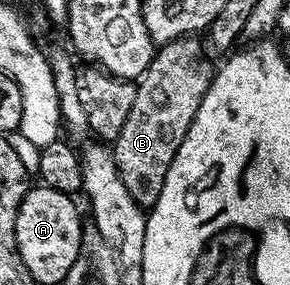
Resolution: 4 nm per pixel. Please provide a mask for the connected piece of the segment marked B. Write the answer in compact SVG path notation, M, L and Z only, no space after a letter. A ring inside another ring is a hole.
M194 36L177 38L157 47L154 59L150 61L146 73L136 82L136 101L132 104L132 112L128 112L128 120L124 120L124 128L120 128L120 136L112 144L114 163L118 169L120 180L124 180L124 188L132 188L132 193L138 194L144 200L144 208L150 208L150 200L156 197L156 190L162 190L164 180L168 176L168 168L197 116L197 108L206 98L212 79L212 68L202 59L203 43ZM140 182L148 186L144 192L138 190Z

